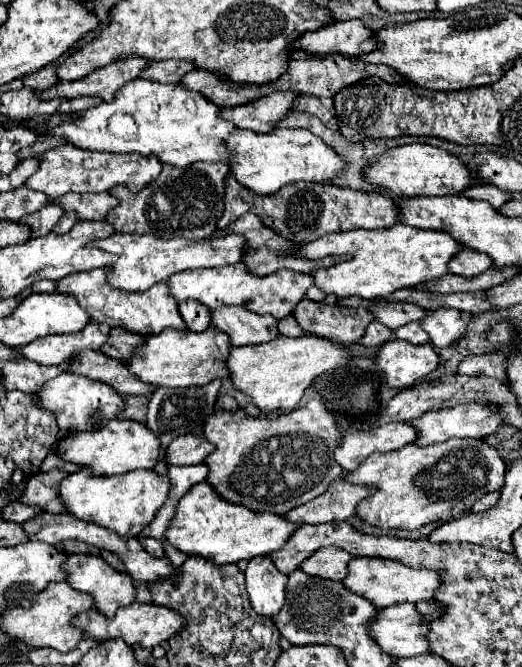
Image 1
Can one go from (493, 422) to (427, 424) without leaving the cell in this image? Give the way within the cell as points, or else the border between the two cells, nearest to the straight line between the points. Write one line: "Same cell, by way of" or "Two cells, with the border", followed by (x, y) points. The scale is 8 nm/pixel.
Same cell, by way of (460, 425), (431, 419)

